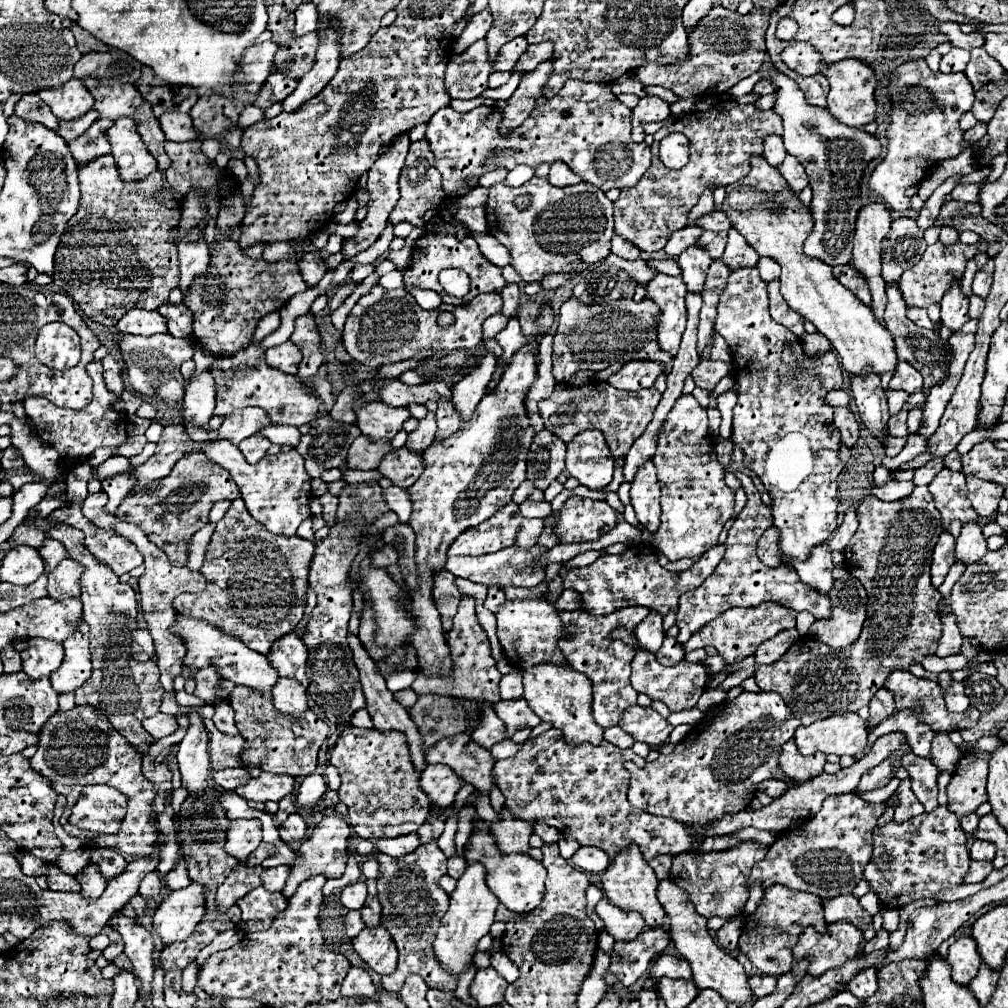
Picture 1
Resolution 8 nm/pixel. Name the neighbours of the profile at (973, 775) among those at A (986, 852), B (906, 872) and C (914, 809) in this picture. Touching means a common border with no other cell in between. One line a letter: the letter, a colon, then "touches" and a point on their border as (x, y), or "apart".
A: apart
B: touches (952, 812)
C: apart

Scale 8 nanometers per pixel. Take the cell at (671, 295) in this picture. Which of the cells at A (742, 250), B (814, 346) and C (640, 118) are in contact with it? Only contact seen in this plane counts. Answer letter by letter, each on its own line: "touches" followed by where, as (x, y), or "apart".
A: apart
B: apart
C: apart

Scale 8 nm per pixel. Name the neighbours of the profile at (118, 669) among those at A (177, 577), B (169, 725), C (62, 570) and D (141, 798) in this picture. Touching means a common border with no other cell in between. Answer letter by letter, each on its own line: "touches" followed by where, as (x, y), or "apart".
A: touches (159, 677)
B: touches (143, 726)
C: touches (79, 574)
D: touches (131, 745)

